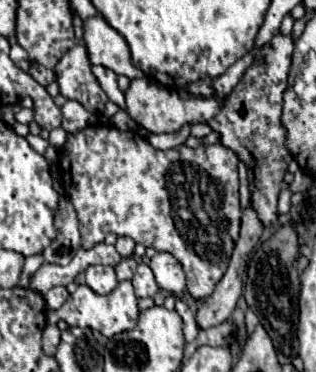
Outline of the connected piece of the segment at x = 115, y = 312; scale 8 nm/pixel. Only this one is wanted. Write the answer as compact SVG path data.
M121 281L109 295L97 295L87 285L79 285L77 291L69 297L69 301L65 301L63 309L53 312L53 325L63 320L67 321L69 327L73 325L91 327L91 329L97 329L105 337L113 337L121 331L133 329L137 325L137 317L139 317L139 309L137 309L137 297L133 293L133 285L131 281Z

